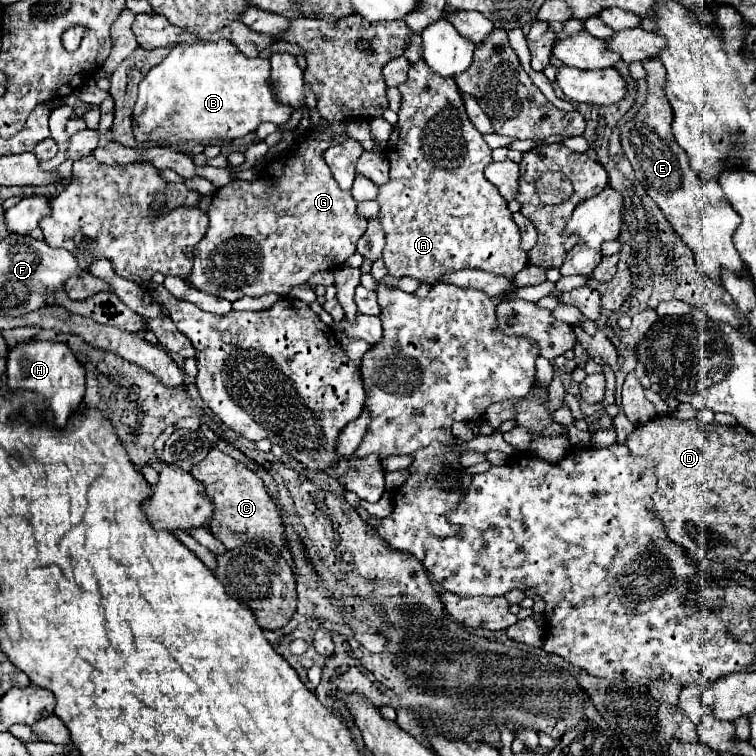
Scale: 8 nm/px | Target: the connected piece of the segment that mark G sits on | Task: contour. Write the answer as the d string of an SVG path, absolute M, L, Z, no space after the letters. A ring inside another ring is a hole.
M310 109L310 127L296 137L284 157L274 159L264 169L264 177L258 177L256 183L234 179L214 193L208 209L210 227L194 249L194 269L188 279L196 289L228 301L236 301L244 295L260 297L266 293L286 297L294 287L314 289L308 283L314 273L334 269L356 253L356 243L364 235L368 223L356 215L358 203L350 191L340 189L324 161L324 151L332 145L344 143L348 135L328 135L322 131L326 125L328 123L320 117L320 113Z

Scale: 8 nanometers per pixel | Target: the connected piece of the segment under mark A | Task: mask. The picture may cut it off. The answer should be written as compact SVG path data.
M420 59L418 63L410 65L408 69L408 81L404 85L398 87L402 93L402 107L398 111L398 123L390 135L390 145L386 145L386 155L390 161L390 181L386 185L380 187L380 195L378 195L378 203L380 203L380 225L382 231L386 235L386 247L384 247L384 263L390 275L394 277L412 277L420 283L428 283L428 285L436 285L442 277L442 273L450 273L450 271L460 271L460 269L480 269L480 271L488 271L488 273L496 273L496 275L506 275L506 277L514 277L520 269L524 269L528 265L528 255L526 251L520 249L520 231L516 227L516 223L512 221L512 213L508 209L508 201L498 193L498 189L484 177L484 169L492 163L492 149L486 145L484 137L478 133L478 129L472 125L472 121L466 115L464 109L464 101L462 95L456 87L454 77L440 77L438 73L432 73L426 65L424 59Z

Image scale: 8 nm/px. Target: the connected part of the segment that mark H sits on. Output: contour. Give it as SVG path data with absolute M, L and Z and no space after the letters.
M28 339L16 343L16 347L8 353L8 387L12 391L28 389L44 395L50 401L54 423L64 427L68 417L76 411L76 407L80 407L84 399L86 375L80 361L76 361L76 355L64 343Z

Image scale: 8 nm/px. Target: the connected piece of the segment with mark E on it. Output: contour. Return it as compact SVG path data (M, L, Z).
M652 59L646 61L644 67L648 71L648 99L638 115L620 129L622 149L636 171L636 179L664 211L684 245L694 251L702 273L706 273L716 285L722 285L722 269L730 269L736 275L746 275L746 267L732 241L736 225L740 225L740 215L736 215L718 183L700 181L698 173L690 169L684 149L680 149L672 137L672 107L664 97L664 65L658 59Z

